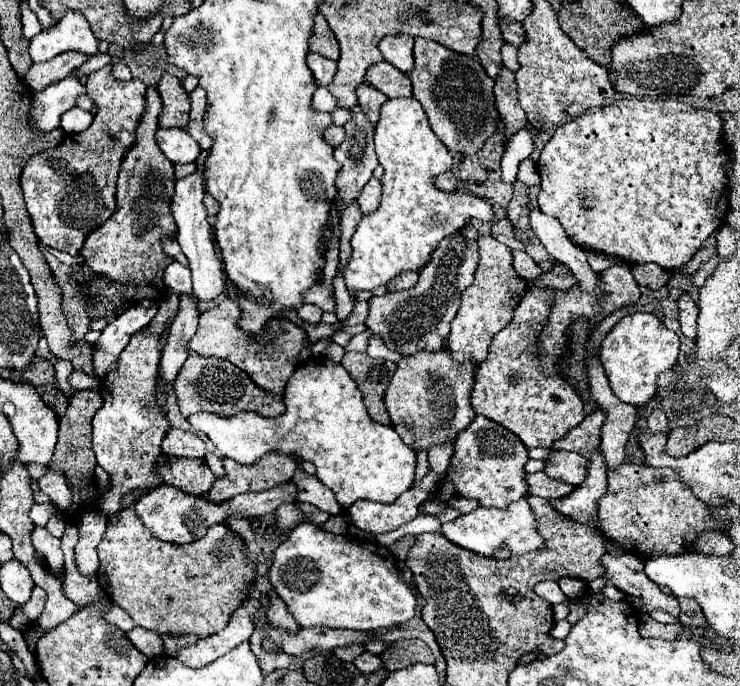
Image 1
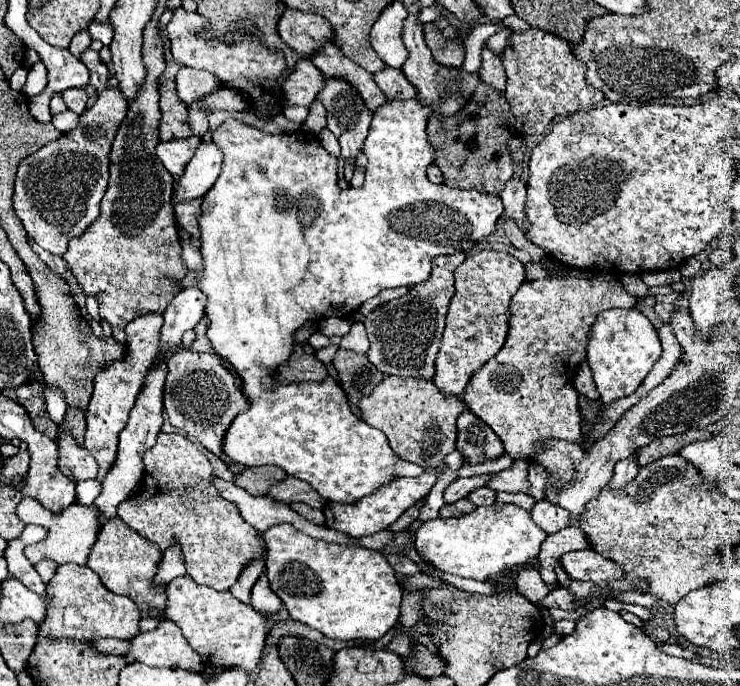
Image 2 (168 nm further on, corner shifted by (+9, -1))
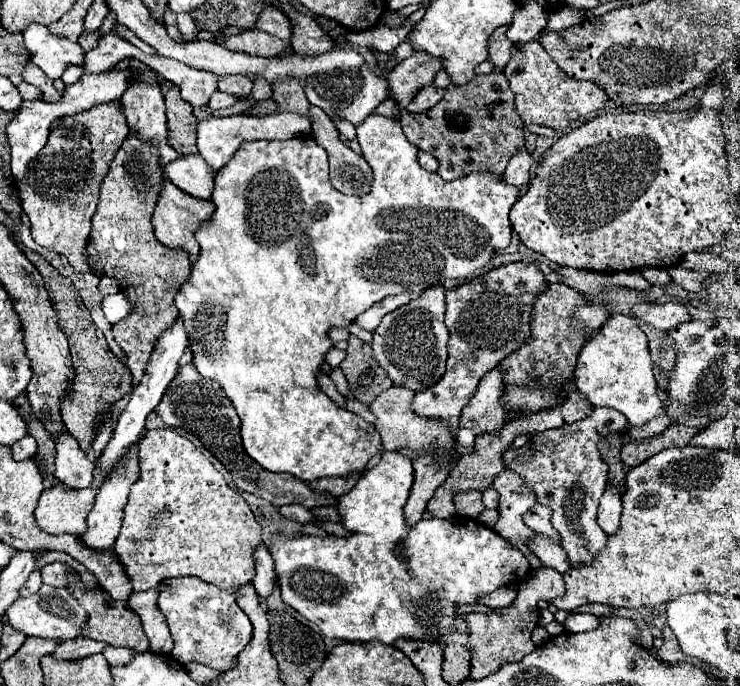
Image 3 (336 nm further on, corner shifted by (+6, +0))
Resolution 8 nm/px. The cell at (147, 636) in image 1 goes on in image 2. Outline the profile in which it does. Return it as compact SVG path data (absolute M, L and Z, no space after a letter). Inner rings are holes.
M100 639L100 641L94 641L94 647L100 651L100 653L112 653L112 655L124 655L128 653L130 649L130 641L120 641L120 639Z

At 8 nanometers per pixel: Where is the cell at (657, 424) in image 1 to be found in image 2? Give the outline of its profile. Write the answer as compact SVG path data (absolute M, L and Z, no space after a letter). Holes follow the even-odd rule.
M634 449L630 457L626 457L626 459L622 459L622 461L616 463L616 467L614 467L614 477L612 477L612 481L610 481L612 489L624 487L628 481L632 481L632 479L636 477L636 473L638 473L638 463L636 463L638 453L640 453L640 449Z

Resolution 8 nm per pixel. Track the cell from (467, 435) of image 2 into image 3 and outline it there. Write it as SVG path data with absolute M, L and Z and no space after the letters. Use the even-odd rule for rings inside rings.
M501 368L489 370L481 378L475 396L463 410L461 426L473 430L477 436L485 434L485 432L491 432L491 434L499 432L503 428L503 424L507 422L503 408L499 408L499 396L501 396L503 388L505 388L503 370Z

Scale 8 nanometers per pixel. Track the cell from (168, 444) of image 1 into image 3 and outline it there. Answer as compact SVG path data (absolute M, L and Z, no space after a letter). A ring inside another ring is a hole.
M171 428L147 430L139 438L139 480L131 486L123 526L113 544L113 552L119 564L123 564L133 592L151 590L159 582L179 576L197 576L223 590L239 588L255 576L253 548L261 542L261 528L247 502L227 486L225 478L191 440Z

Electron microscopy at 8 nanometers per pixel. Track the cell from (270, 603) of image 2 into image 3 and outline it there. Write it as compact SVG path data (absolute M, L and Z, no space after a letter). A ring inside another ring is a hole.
M259 544L255 548L253 560L255 560L253 586L261 598L267 598L271 594L271 590L275 588L275 568L273 568L273 558L271 558L269 550L265 548L265 544Z

